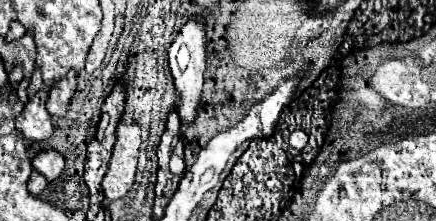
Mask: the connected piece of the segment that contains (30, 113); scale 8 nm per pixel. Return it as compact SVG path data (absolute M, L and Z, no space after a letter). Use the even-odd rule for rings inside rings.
M38 91L26 105L20 117L16 117L16 129L24 135L24 139L32 143L40 143L44 139L50 139L54 133L52 119L46 111L46 91Z

